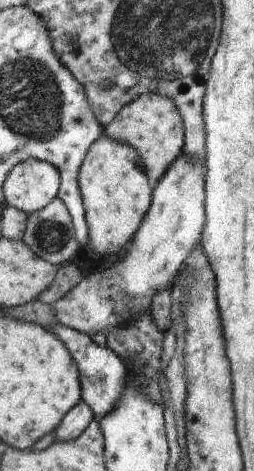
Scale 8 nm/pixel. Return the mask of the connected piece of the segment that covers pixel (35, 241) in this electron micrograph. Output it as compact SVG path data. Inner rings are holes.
M60 196L51 205L30 215L30 223L24 240L29 243L30 247L33 247L38 255L41 255L41 258L58 267L67 265L68 262L71 262L71 258L78 254L80 240L72 211Z

